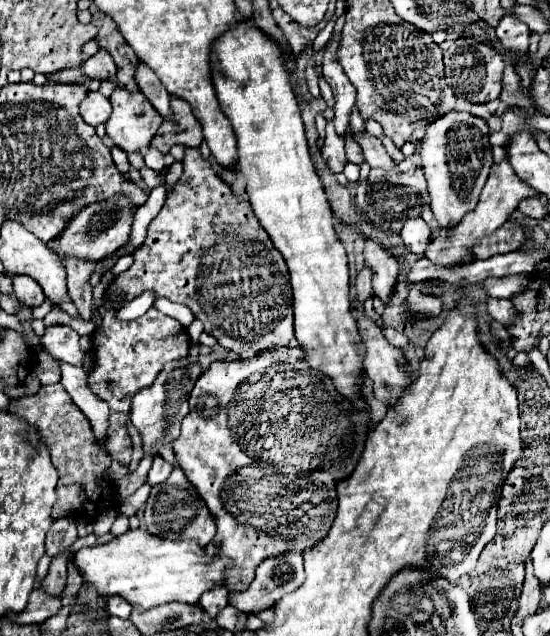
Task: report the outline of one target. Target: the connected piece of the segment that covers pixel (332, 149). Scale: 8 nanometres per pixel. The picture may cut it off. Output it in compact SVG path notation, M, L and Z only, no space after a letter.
M332 121L326 123L326 135L324 135L324 145L320 149L326 165L338 173L342 171L344 163L346 163L346 155L344 155L344 139L340 139L340 135L334 131Z

